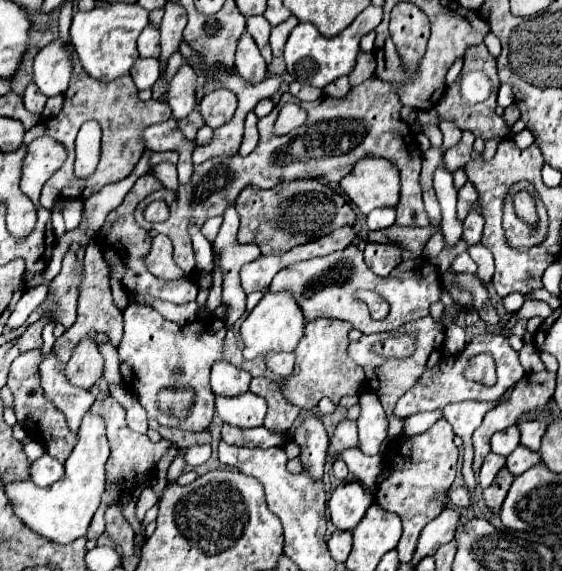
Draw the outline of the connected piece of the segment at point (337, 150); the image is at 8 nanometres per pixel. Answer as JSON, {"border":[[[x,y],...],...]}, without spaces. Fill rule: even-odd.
{"border":[[[376,77],[368,79],[366,83],[360,83],[358,87],[352,87],[348,95],[342,99],[324,95],[312,103],[306,103],[306,101],[296,99],[290,93],[284,93],[280,103],[272,109],[272,113],[258,121],[260,143],[250,155],[246,157],[234,155],[230,159],[214,157],[198,167],[194,165],[194,173],[188,185],[178,185],[176,191],[164,187],[150,193],[150,197],[138,203],[134,211],[134,219],[144,221],[142,217],[144,207],[156,199],[164,199],[170,205],[168,221],[156,223],[156,225],[146,223],[146,229],[154,229],[162,235],[168,235],[174,243],[176,265],[184,271],[184,275],[194,275],[196,261],[194,261],[192,239],[188,231],[190,223],[196,223],[198,227],[202,227],[206,219],[214,215],[222,215],[226,207],[232,201],[236,201],[244,185],[254,185],[258,189],[272,189],[276,183],[294,181],[294,179],[326,179],[332,183],[340,183],[340,179],[344,179],[354,169],[356,161],[370,155],[370,157],[384,157],[396,163],[400,171],[402,191],[400,191],[400,203],[396,207],[396,223],[426,227],[428,215],[422,205],[422,189],[418,183],[422,151],[418,149],[414,135],[410,135],[410,127],[400,119],[400,109],[402,109],[402,103],[394,87],[390,87],[390,83],[380,81]],[[286,103],[296,103],[304,107],[308,113],[308,119],[304,121],[302,127],[298,127],[290,135],[276,135],[274,123],[282,105]]]}

